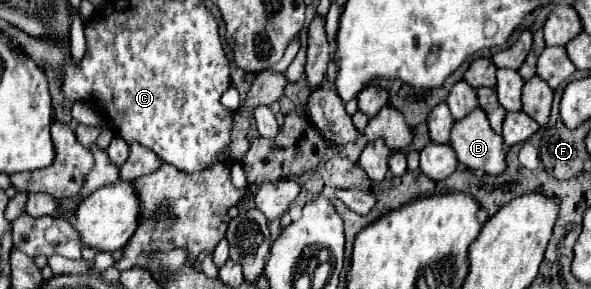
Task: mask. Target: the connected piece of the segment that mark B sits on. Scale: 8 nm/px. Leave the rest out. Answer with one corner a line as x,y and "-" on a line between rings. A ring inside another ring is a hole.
482,108
472,110
454,124
450,146
454,146
458,162
472,172
502,174
506,168
502,136
492,132

